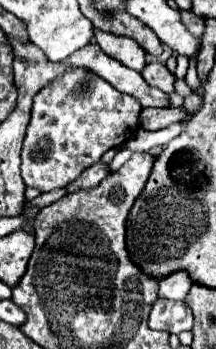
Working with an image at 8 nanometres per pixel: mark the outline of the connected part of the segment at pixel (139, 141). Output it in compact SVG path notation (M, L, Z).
M174 123L166 128L153 132L138 128L132 135L132 138L126 142L125 147L133 151L147 152L155 146L169 143L178 136L183 129L183 123Z

